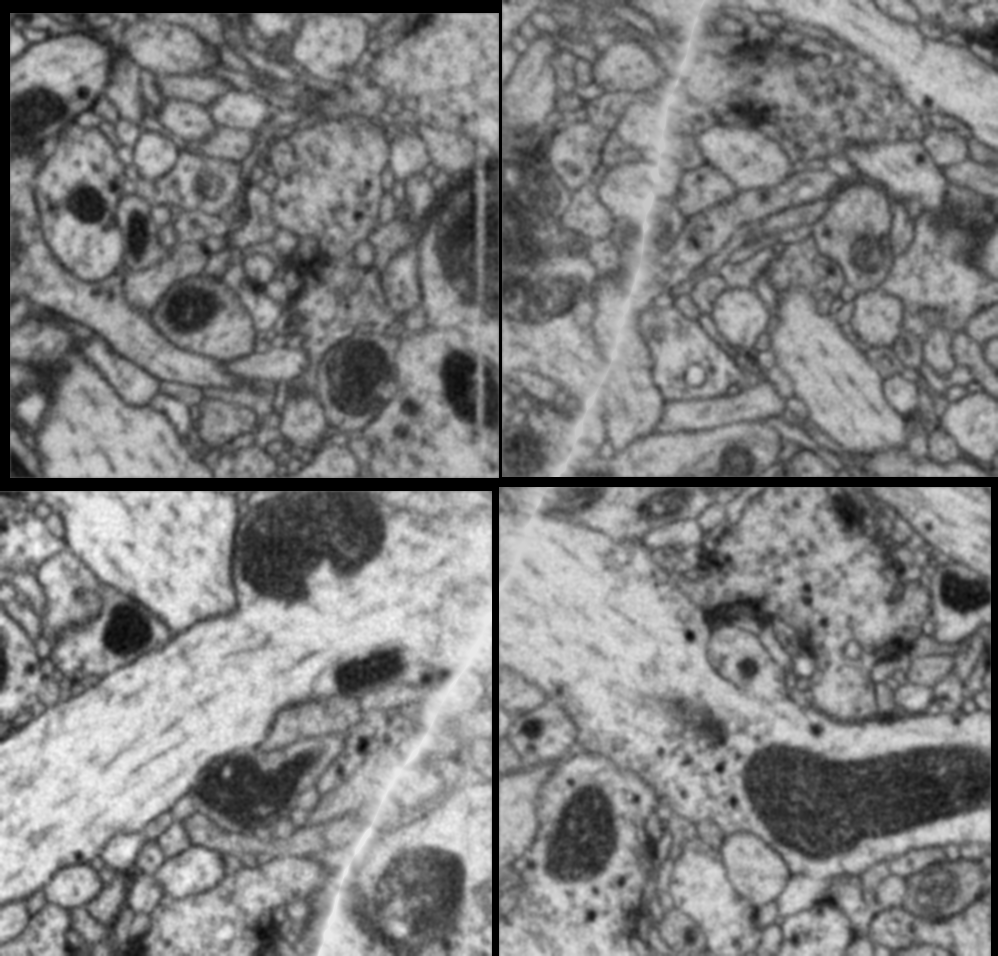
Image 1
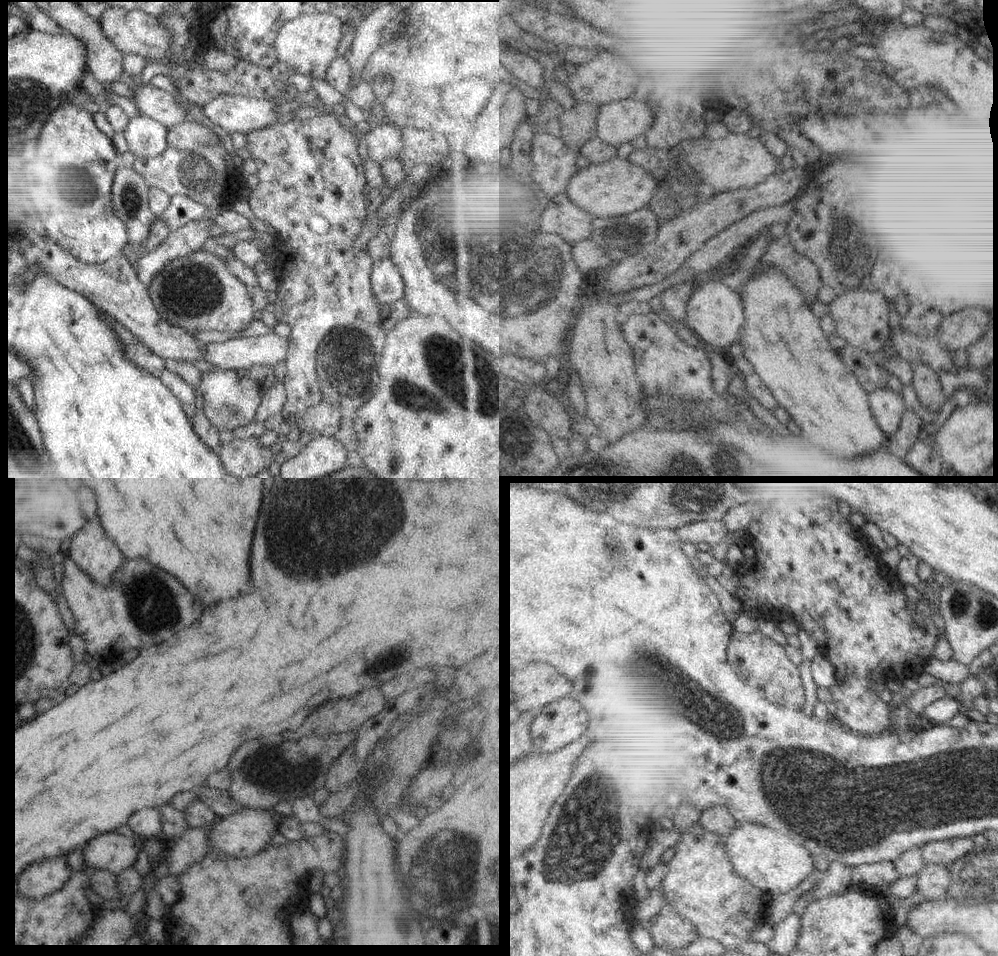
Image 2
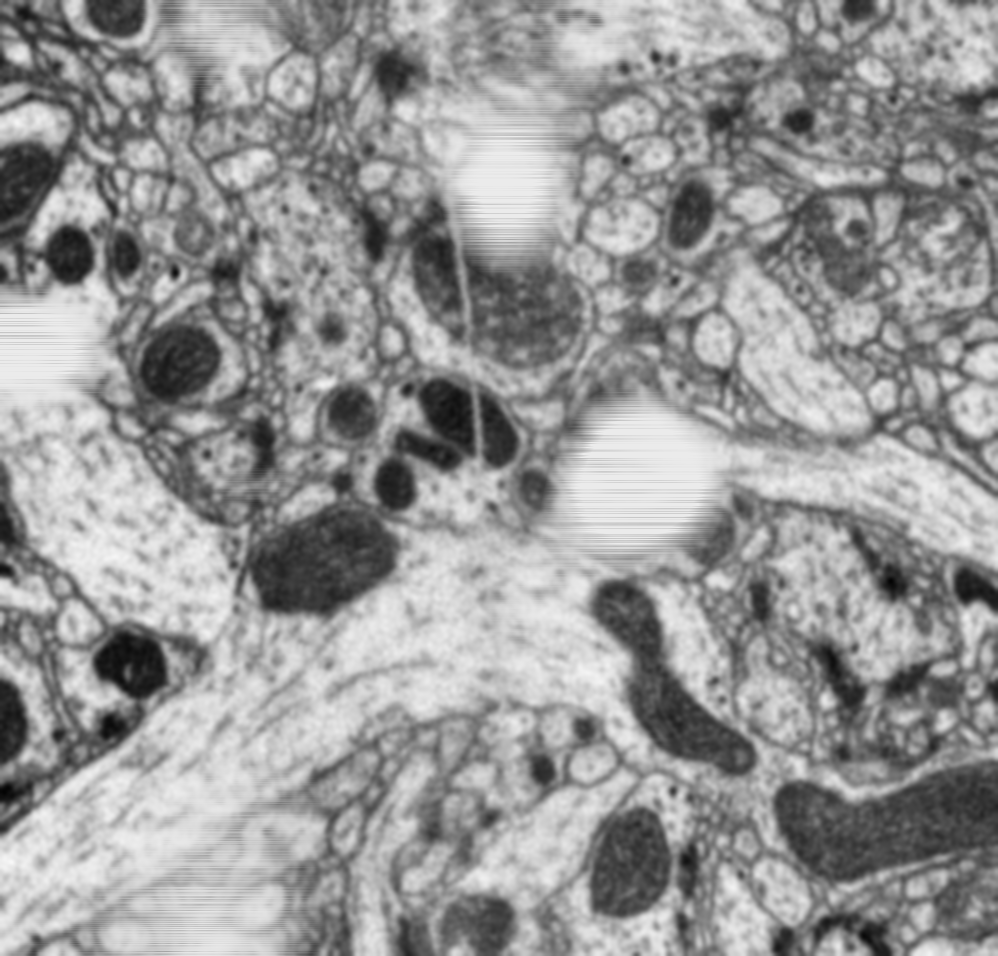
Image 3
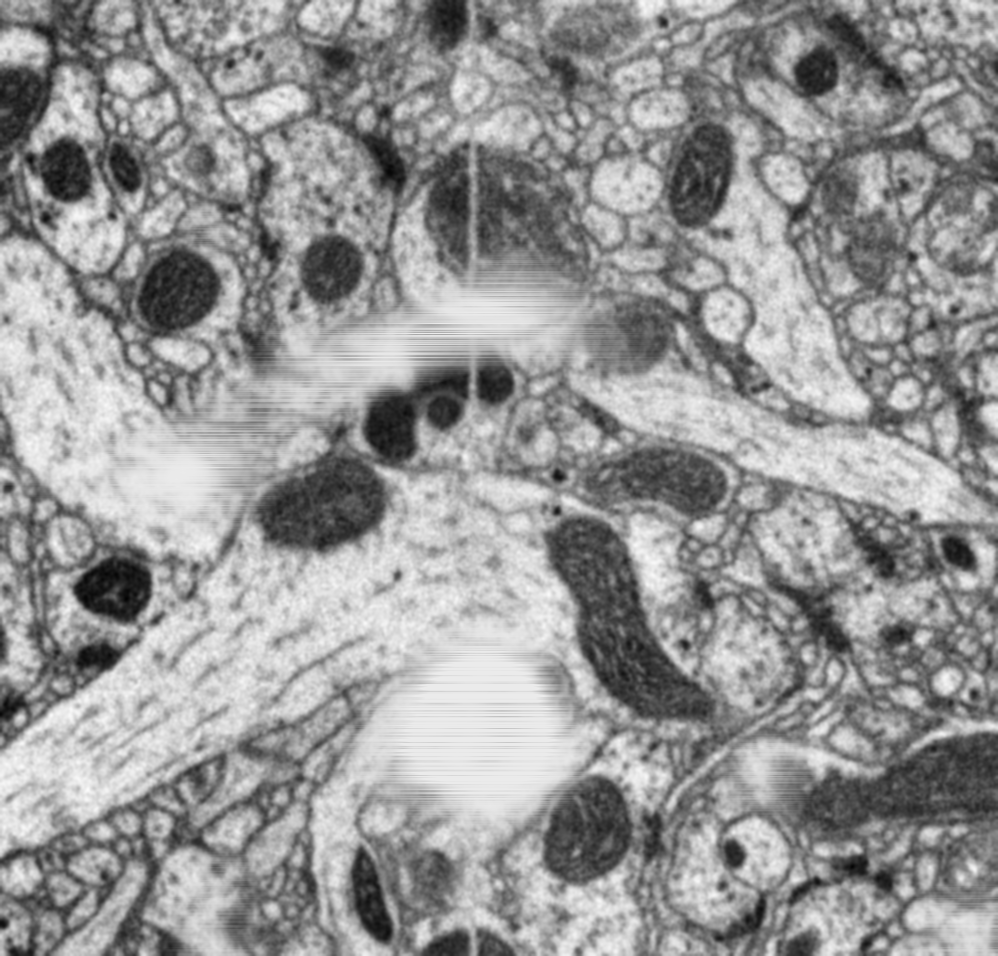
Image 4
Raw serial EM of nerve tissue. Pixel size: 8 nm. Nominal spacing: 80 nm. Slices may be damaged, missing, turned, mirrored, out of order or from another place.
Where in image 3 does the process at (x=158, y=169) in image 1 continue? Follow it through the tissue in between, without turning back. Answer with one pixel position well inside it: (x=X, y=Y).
(x=147, y=194)

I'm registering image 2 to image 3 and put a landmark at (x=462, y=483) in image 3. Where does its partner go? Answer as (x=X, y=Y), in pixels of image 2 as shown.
(x=456, y=436)

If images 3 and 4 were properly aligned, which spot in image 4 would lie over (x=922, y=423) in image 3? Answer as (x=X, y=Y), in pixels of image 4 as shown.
(x=935, y=430)

